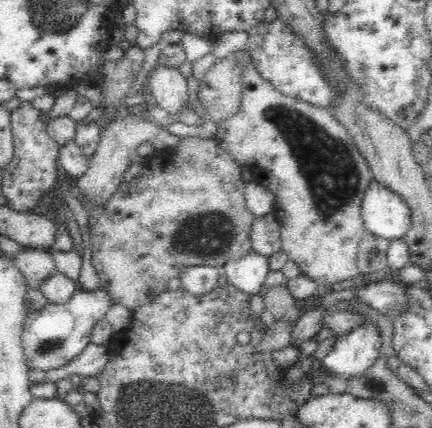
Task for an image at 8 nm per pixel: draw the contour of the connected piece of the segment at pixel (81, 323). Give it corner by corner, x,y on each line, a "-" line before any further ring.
79,289
68,303
47,303
42,309
28,313
24,323
22,346
29,369
50,371
66,365
71,358
84,351
91,343
90,335
96,323
106,317
114,300
105,290
94,291

